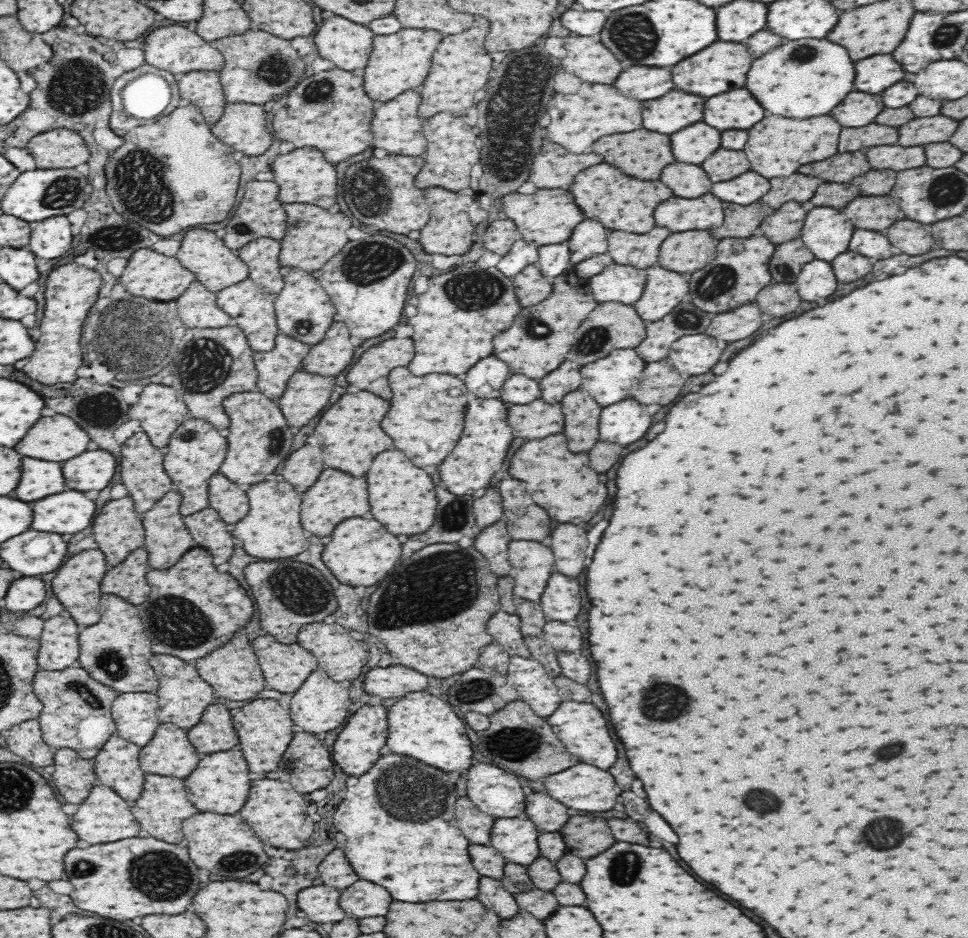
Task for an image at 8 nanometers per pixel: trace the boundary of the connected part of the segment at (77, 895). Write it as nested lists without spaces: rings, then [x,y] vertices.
[[[124,838],[98,846],[74,848],[64,858],[64,870],[74,884],[74,904],[86,912],[112,920],[184,913],[196,896],[196,890],[204,886],[198,866],[188,858],[188,850],[156,838]]]

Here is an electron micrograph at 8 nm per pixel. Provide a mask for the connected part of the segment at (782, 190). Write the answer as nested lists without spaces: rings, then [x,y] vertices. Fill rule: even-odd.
[[[792,174],[788,178],[774,178],[770,180],[772,190],[762,198],[764,204],[772,208],[780,208],[784,202],[806,202],[814,196],[816,188],[822,184],[820,178],[804,176],[804,174]]]

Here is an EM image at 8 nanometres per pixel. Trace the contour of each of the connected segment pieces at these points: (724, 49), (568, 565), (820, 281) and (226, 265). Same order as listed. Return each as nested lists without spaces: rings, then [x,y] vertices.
[[[714,42],[706,50],[700,50],[692,58],[682,60],[678,66],[672,66],[672,76],[676,82],[676,88],[688,92],[688,94],[698,94],[698,96],[716,96],[720,92],[736,90],[742,88],[746,82],[746,72],[752,66],[754,58],[748,52],[744,44],[732,44],[732,42]]]
[[[558,524],[551,531],[548,544],[553,552],[554,570],[576,576],[584,570],[586,530],[574,524]]]
[[[814,258],[804,264],[802,272],[796,278],[798,294],[802,300],[820,300],[836,292],[836,276],[832,272],[832,266],[824,260],[814,260]]]
[[[188,230],[184,234],[184,240],[176,254],[176,258],[182,262],[182,266],[193,272],[196,280],[215,293],[249,278],[249,268],[238,256],[236,251],[224,246],[222,239],[210,230]]]

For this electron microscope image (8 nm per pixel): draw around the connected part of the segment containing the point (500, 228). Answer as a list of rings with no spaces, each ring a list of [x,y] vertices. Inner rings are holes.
[[[496,219],[488,225],[482,240],[484,248],[491,250],[494,254],[504,255],[510,246],[523,236],[518,232],[516,223],[510,219]]]

